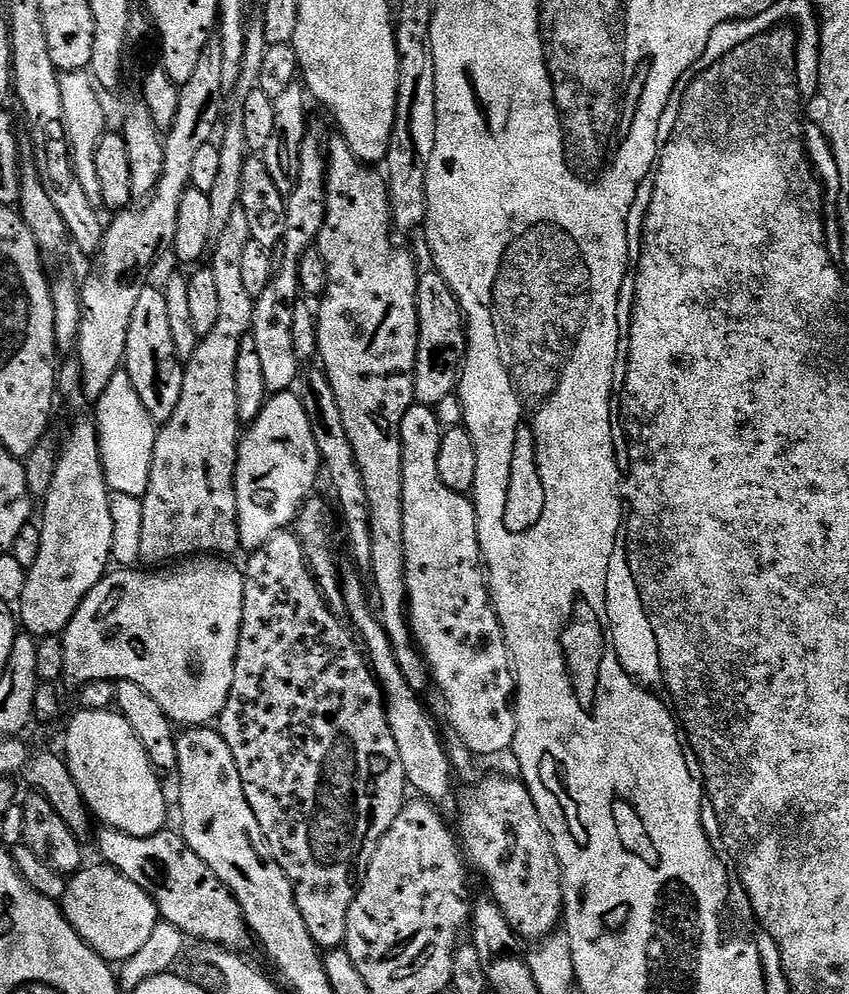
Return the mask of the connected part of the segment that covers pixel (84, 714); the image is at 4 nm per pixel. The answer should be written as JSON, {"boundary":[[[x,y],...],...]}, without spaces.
{"boundary":[[[103,708],[102,710],[80,710],[77,716],[68,724],[68,733],[64,736],[63,755],[66,757],[66,763],[70,774],[74,778],[74,782],[78,782],[78,790],[82,794],[82,798],[88,803],[88,811],[101,825],[113,828],[119,832],[125,832],[131,836],[153,836],[156,832],[165,831],[167,822],[167,810],[169,801],[164,801],[164,788],[160,785],[161,773],[150,762],[150,758],[146,754],[146,750],[142,747],[142,742],[138,742],[138,734],[134,734],[134,730],[130,730],[130,722],[126,722],[126,718],[115,710]]]}

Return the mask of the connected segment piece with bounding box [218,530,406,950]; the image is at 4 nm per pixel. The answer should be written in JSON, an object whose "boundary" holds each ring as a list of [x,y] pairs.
{"boundary":[[[285,530],[274,534],[264,547],[251,553],[248,568],[244,574],[244,605],[242,606],[242,626],[238,638],[238,650],[234,662],[234,682],[230,686],[230,694],[226,706],[218,717],[218,731],[230,746],[230,754],[234,754],[234,762],[238,766],[238,778],[242,778],[242,786],[246,794],[246,802],[250,802],[250,810],[254,810],[254,818],[258,818],[258,826],[262,826],[262,834],[266,834],[266,842],[286,878],[292,880],[294,898],[298,902],[298,910],[302,910],[302,919],[306,922],[306,930],[310,930],[310,938],[314,938],[317,948],[327,950],[341,947],[346,938],[346,918],[350,914],[350,906],[358,894],[364,876],[368,872],[370,862],[374,858],[374,850],[378,850],[378,842],[392,828],[394,818],[404,809],[406,781],[402,770],[402,758],[398,754],[398,742],[394,742],[394,734],[390,734],[390,726],[384,709],[384,693],[380,691],[380,683],[372,673],[369,659],[362,651],[357,637],[344,629],[341,617],[328,606],[327,600],[320,592],[316,579],[312,577],[312,569],[308,567],[302,542],[296,537],[295,531]]]}

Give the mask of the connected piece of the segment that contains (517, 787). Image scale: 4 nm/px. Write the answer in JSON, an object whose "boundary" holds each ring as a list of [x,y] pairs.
{"boundary":[[[492,776],[477,786],[476,792],[460,800],[460,828],[464,831],[464,848],[478,871],[488,883],[491,899],[506,914],[516,935],[525,941],[543,941],[561,927],[564,914],[564,871],[560,868],[554,842],[534,806],[523,779],[511,780],[508,776]]]}

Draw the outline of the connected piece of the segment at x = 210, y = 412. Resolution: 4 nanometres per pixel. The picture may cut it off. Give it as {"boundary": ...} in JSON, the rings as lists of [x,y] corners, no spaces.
{"boundary":[[[237,207],[234,214],[230,214],[230,222],[226,222],[226,230],[215,237],[214,247],[210,252],[210,267],[216,280],[218,289],[218,322],[214,324],[214,330],[203,333],[202,339],[197,343],[194,354],[184,364],[184,377],[182,378],[182,398],[178,398],[178,406],[174,410],[174,418],[170,418],[156,433],[154,442],[154,454],[152,455],[152,465],[150,466],[150,482],[148,492],[142,498],[142,542],[140,560],[148,563],[148,566],[164,566],[175,556],[179,558],[199,558],[206,555],[213,555],[217,558],[228,558],[241,551],[240,535],[238,534],[238,498],[236,497],[236,450],[240,447],[240,437],[242,435],[242,423],[238,412],[238,397],[235,394],[235,366],[237,365],[238,350],[242,345],[242,340],[250,335],[252,330],[252,315],[254,314],[254,298],[246,290],[246,281],[242,278],[242,253],[251,242],[250,225],[246,218],[246,210]]]}

